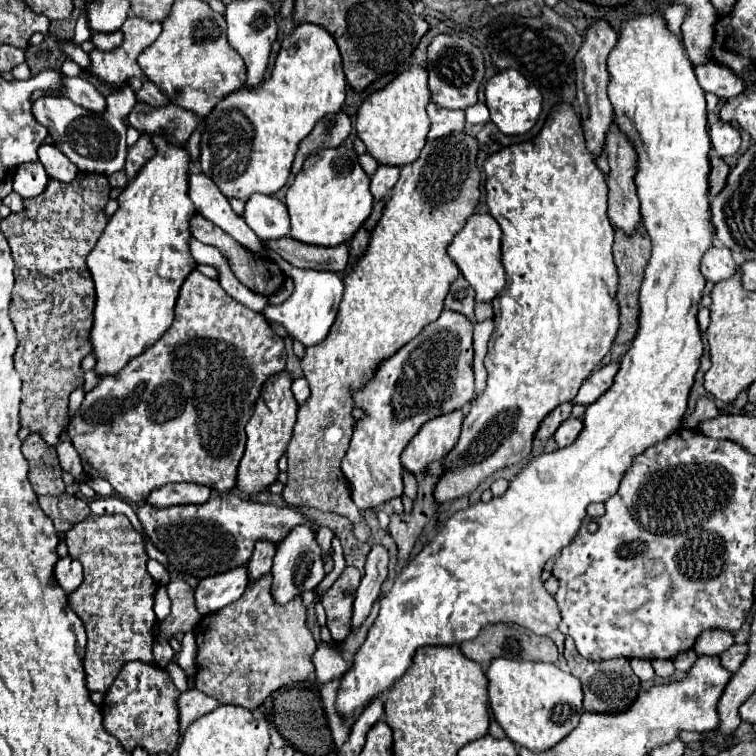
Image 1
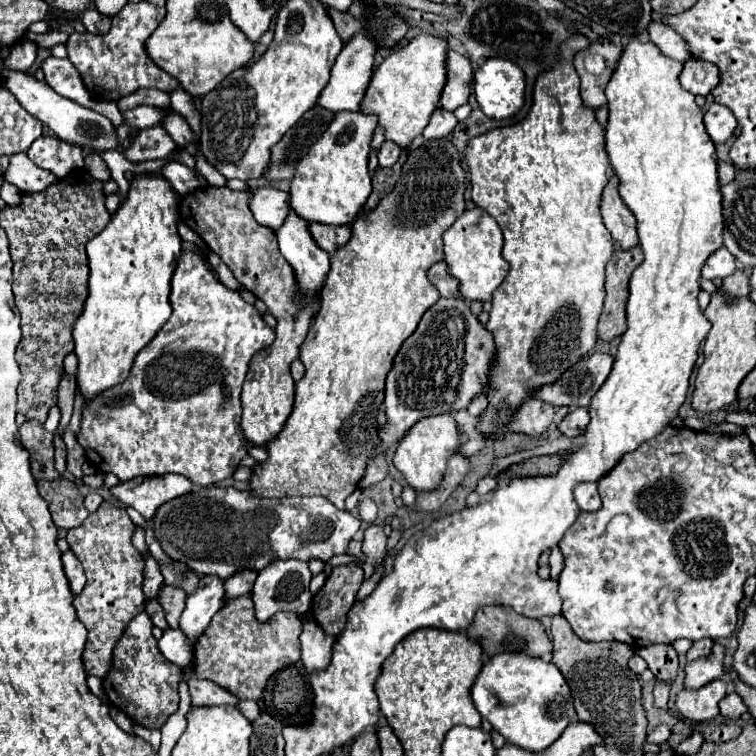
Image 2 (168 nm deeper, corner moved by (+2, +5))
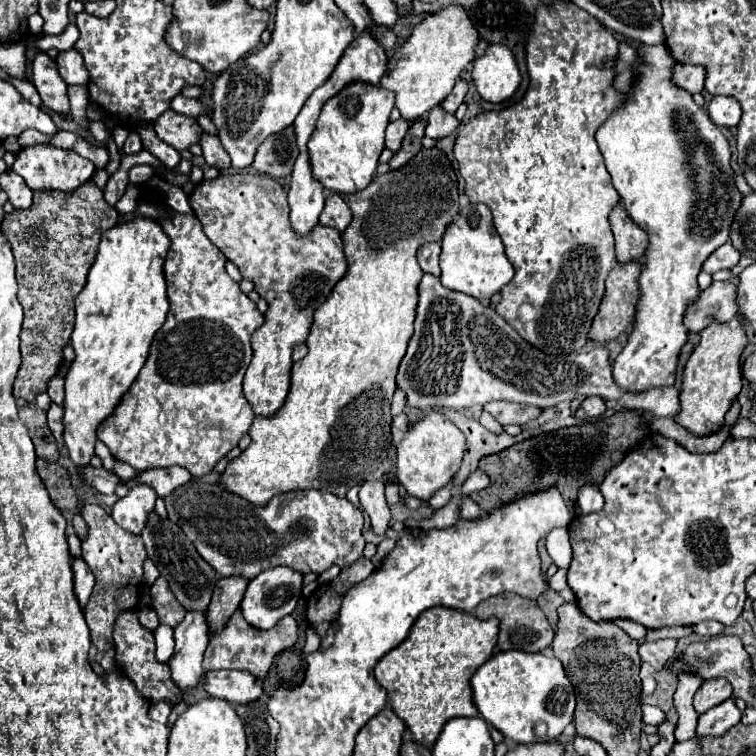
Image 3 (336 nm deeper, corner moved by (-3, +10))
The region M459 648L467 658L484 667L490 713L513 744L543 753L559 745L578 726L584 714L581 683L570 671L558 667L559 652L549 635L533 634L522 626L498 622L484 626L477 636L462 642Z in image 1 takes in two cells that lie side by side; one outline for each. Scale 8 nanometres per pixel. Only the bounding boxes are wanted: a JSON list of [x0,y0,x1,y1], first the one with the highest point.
[[459,622,558,669],[485,658,583,753]]

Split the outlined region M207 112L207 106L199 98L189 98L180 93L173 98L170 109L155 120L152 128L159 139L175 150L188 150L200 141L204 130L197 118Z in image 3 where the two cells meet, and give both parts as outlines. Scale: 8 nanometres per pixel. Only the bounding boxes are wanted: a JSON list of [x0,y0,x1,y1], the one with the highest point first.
[[170,93,209,118],[152,109,204,151]]

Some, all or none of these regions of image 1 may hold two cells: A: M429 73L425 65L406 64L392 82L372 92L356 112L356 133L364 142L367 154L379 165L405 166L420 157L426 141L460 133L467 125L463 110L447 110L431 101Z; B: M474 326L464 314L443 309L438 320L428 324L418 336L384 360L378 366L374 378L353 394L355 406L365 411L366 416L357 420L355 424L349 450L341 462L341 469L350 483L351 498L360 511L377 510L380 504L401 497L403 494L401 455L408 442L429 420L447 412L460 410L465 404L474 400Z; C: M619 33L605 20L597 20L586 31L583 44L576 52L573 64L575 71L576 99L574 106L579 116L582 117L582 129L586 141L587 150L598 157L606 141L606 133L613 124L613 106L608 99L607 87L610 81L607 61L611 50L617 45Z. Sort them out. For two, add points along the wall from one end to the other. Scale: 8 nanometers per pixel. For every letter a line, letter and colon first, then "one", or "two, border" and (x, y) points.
A: two, border (430, 100), (426, 107), (430, 123), (426, 135), (427, 140)
B: one
C: one

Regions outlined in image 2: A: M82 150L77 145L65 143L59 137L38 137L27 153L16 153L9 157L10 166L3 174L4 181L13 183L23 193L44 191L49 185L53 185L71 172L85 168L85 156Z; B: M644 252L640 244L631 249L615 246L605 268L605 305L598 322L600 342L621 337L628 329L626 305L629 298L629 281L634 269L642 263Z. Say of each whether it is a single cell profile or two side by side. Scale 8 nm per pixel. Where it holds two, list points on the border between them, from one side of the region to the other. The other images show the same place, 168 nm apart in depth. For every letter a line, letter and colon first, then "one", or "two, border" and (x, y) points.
A: two, border (26, 153), (37, 166), (46, 168), (58, 179)
B: one

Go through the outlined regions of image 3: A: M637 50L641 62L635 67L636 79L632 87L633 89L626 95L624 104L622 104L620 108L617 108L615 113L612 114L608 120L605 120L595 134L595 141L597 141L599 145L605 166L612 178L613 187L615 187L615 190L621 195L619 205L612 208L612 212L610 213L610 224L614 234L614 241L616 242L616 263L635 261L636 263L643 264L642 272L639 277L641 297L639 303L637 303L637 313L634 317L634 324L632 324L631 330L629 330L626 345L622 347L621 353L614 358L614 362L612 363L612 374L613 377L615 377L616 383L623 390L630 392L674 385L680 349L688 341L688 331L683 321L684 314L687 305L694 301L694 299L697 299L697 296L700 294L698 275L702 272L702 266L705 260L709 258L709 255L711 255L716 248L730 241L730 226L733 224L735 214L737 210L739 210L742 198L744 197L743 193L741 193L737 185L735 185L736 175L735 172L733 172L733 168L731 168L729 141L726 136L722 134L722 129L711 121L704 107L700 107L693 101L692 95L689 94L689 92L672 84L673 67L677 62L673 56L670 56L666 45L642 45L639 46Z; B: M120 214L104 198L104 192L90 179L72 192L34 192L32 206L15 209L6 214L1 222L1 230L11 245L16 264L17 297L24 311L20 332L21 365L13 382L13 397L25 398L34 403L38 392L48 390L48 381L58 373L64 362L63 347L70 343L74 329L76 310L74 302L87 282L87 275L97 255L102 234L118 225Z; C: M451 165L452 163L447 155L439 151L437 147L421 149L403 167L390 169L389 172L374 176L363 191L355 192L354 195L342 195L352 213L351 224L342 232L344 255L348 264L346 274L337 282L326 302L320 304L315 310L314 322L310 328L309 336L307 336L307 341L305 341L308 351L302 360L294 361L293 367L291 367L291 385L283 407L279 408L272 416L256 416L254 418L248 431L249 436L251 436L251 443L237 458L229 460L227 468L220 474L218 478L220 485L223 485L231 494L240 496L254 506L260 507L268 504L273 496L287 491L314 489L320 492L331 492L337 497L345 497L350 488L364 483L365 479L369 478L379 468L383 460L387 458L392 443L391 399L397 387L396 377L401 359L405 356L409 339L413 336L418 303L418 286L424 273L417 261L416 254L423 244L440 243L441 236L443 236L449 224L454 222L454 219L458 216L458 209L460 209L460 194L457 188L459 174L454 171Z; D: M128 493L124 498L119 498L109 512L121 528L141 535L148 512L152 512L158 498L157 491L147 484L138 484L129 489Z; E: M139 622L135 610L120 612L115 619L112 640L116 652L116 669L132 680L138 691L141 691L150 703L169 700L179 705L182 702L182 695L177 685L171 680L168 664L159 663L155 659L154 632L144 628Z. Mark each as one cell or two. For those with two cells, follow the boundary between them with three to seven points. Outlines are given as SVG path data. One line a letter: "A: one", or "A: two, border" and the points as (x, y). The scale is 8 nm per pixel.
A: two, border (620, 203), (648, 239), (643, 263)
B: one
C: one
D: one
E: one

